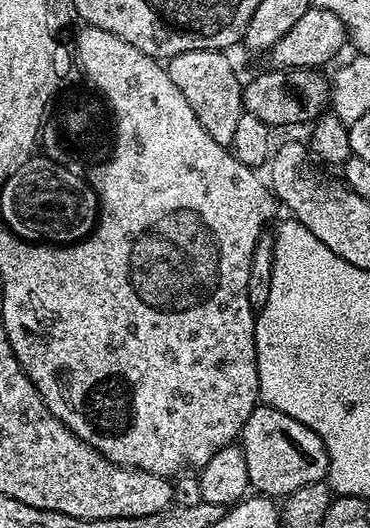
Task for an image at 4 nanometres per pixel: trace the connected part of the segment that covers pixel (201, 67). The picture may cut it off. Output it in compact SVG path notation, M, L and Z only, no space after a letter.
M205 49L204 51L184 51L184 55L176 55L165 62L164 68L168 79L176 83L177 89L188 99L188 107L196 119L200 119L200 127L216 139L216 143L229 147L232 135L244 111L242 108L243 82L238 81L238 73L227 54L220 49Z

